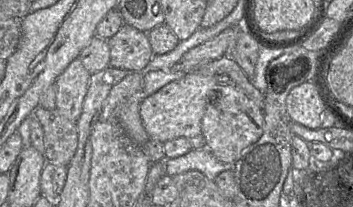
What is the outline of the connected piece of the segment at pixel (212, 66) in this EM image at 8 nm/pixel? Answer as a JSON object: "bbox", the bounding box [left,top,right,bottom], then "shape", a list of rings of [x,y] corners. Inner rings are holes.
{"bbox":[169,54,264,112],"shape":[[[229,54],[213,61],[179,61],[169,71],[212,76],[220,85],[234,86],[260,107],[263,112],[264,93],[251,83],[251,79]]]}

